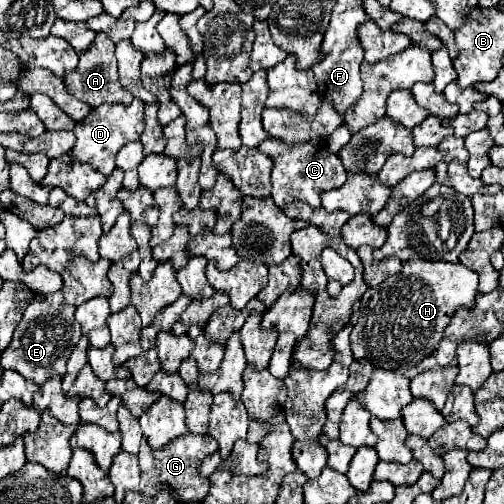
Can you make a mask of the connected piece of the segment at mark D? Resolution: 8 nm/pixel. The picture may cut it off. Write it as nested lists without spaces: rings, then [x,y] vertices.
[[[134,99],[128,107],[124,107],[124,105],[100,105],[96,109],[92,109],[88,113],[88,117],[82,119],[80,123],[76,123],[76,127],[74,127],[76,143],[70,151],[72,159],[96,167],[106,177],[112,175],[112,171],[116,167],[114,163],[116,163],[118,151],[126,143],[140,139],[142,129],[144,129],[142,115],[144,115],[144,103],[140,103],[138,99]]]

